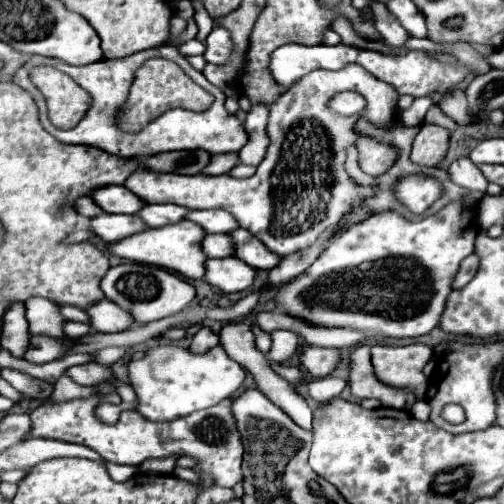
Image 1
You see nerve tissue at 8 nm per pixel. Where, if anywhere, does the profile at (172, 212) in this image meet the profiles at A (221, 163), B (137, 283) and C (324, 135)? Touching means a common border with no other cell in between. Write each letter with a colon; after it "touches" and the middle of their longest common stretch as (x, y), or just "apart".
A: apart
B: apart
C: touches (169, 203)

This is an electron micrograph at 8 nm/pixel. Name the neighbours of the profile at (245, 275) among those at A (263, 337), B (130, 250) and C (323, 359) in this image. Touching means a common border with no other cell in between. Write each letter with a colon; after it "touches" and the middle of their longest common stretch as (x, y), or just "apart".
A: apart
B: touches (204, 268)
C: apart

